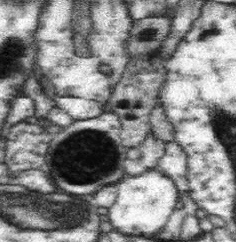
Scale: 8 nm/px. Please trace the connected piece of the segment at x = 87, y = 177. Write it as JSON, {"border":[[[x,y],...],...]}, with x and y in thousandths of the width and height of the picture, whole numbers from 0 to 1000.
{"border":[[[428,463],[377,492],[309,496],[301,517],[212,554],[182,702],[242,789],[275,789],[301,810],[381,806],[538,727],[521,698],[538,620],[508,570],[492,475]]]}

